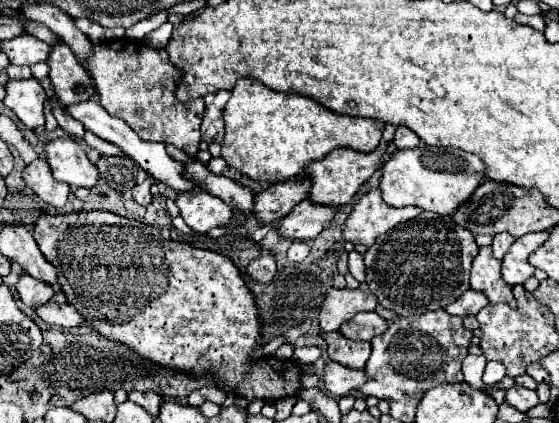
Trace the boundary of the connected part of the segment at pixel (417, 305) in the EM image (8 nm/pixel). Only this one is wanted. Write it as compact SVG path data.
M422 211L412 221L380 235L364 253L366 283L378 303L400 317L444 309L470 289L470 265L476 255L478 245L472 231L454 223L450 215Z

